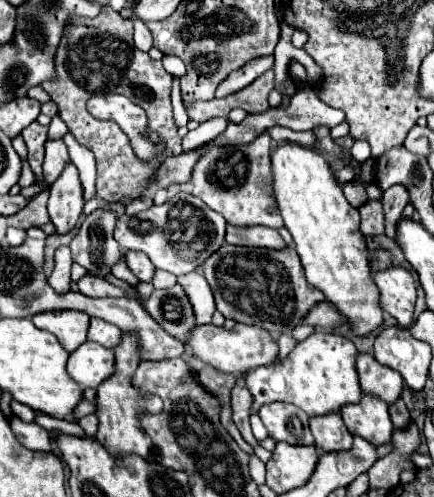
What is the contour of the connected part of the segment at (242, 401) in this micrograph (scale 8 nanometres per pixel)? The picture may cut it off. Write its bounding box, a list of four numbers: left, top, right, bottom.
[231,377,271,461]

